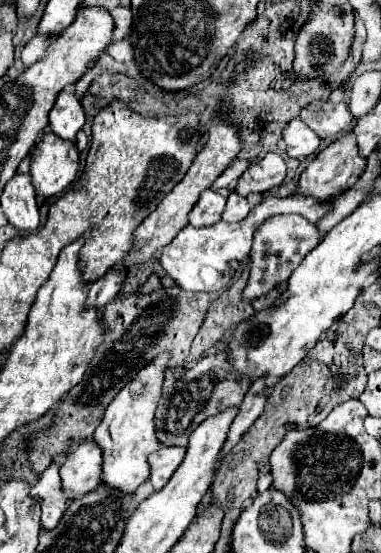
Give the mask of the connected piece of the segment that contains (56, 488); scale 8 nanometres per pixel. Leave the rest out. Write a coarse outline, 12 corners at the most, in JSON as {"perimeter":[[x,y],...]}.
{"perimeter":[[52,460],[32,488],[42,498],[40,520],[48,530],[68,508],[60,464]]}

